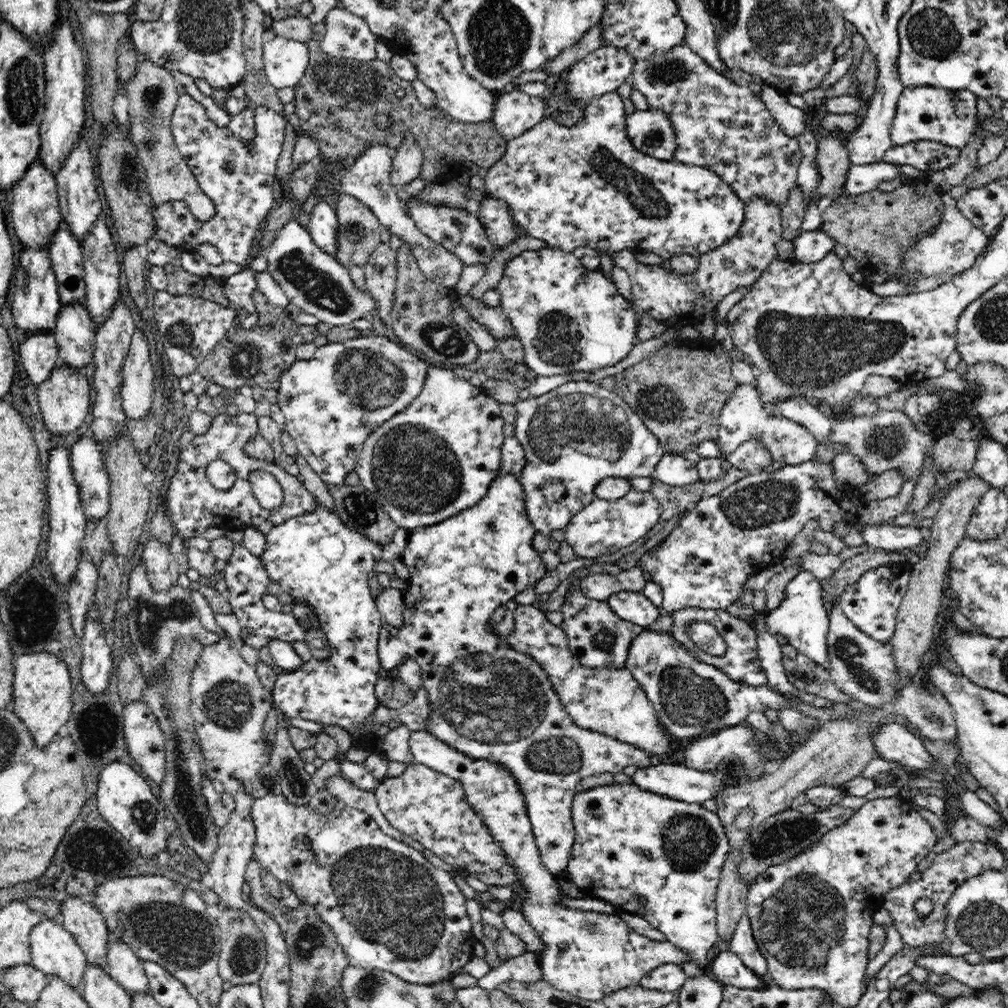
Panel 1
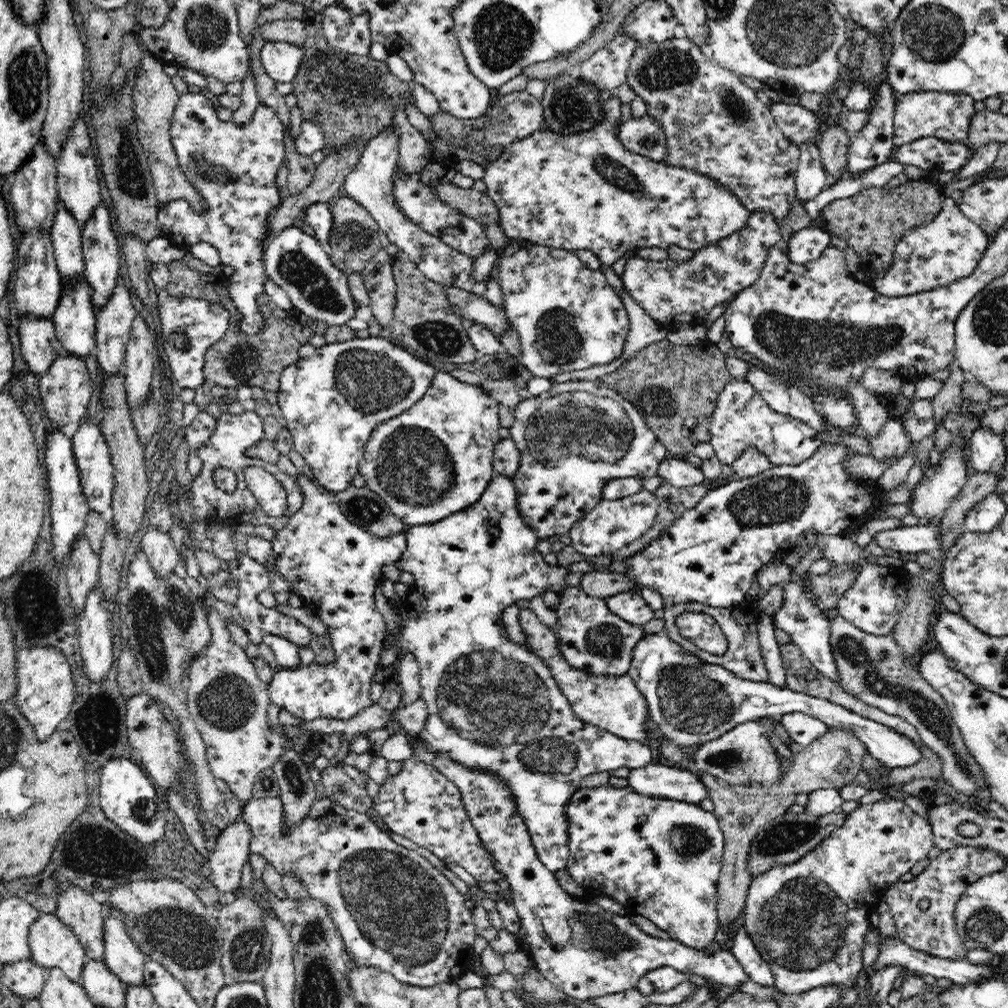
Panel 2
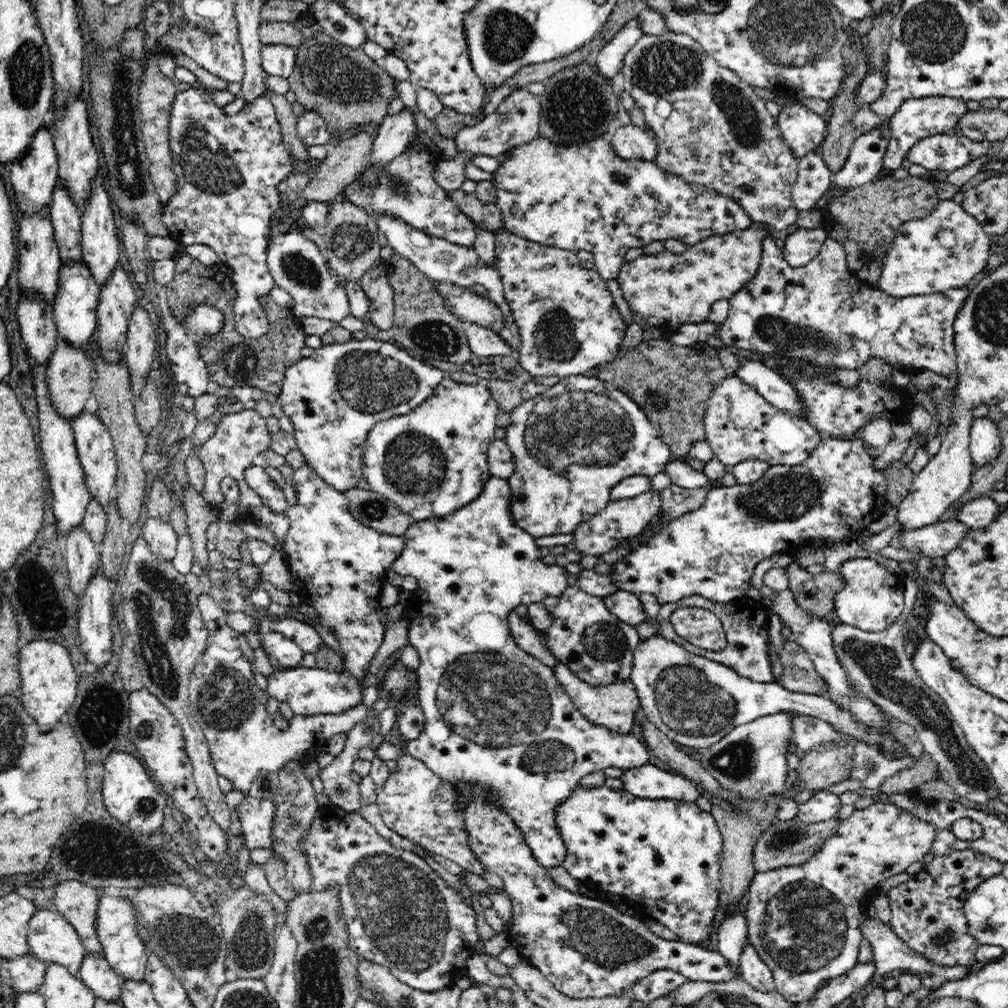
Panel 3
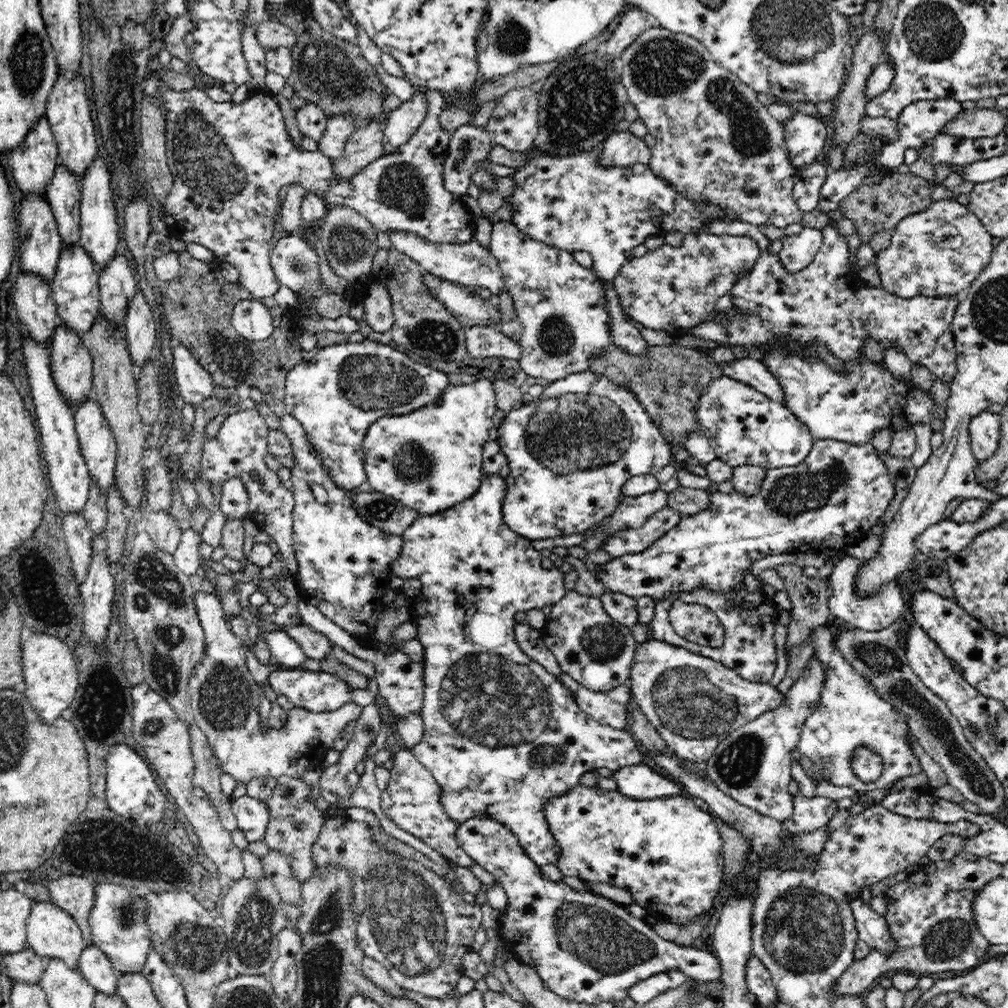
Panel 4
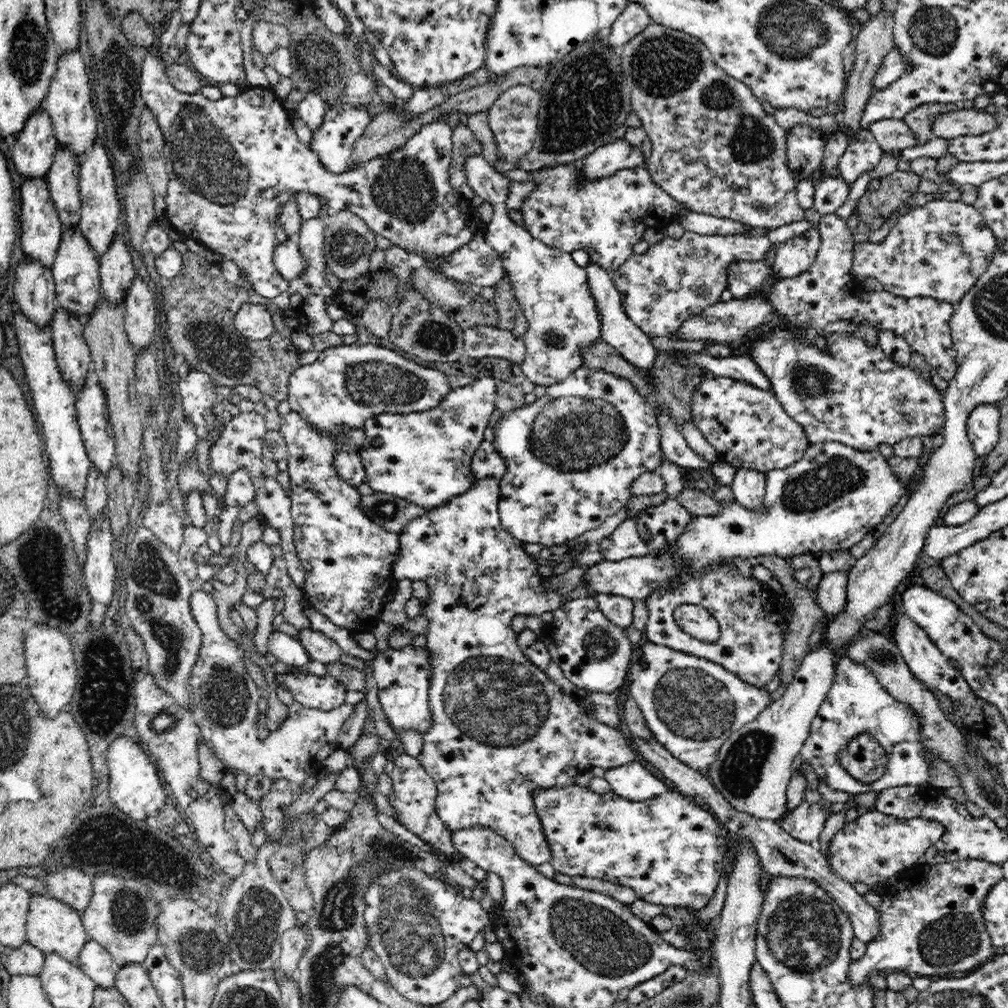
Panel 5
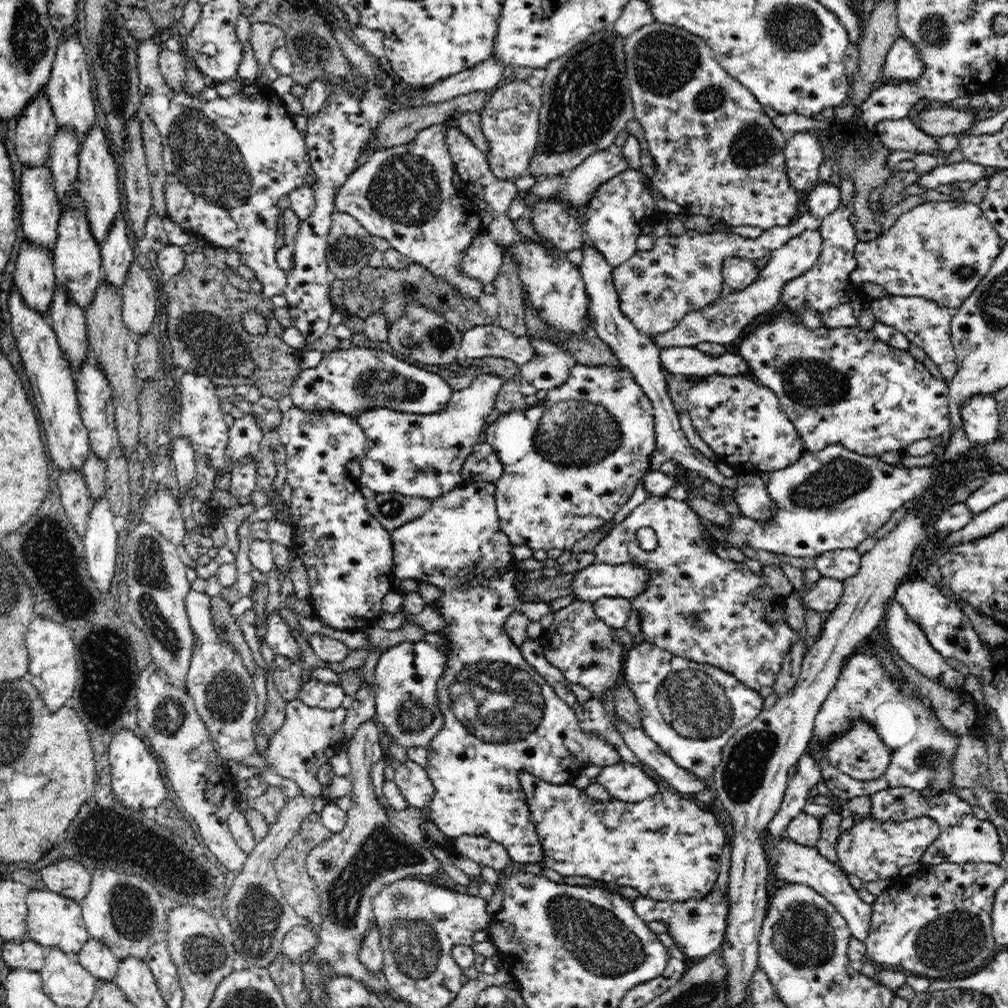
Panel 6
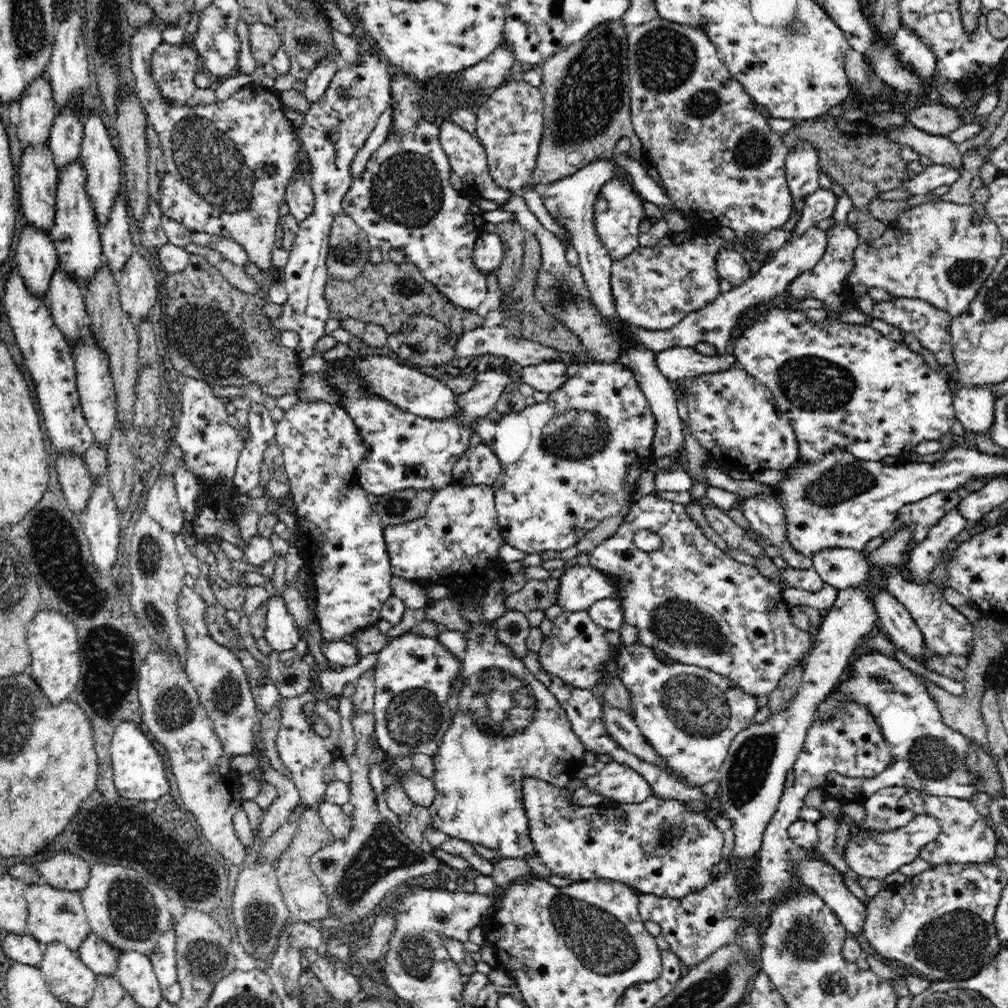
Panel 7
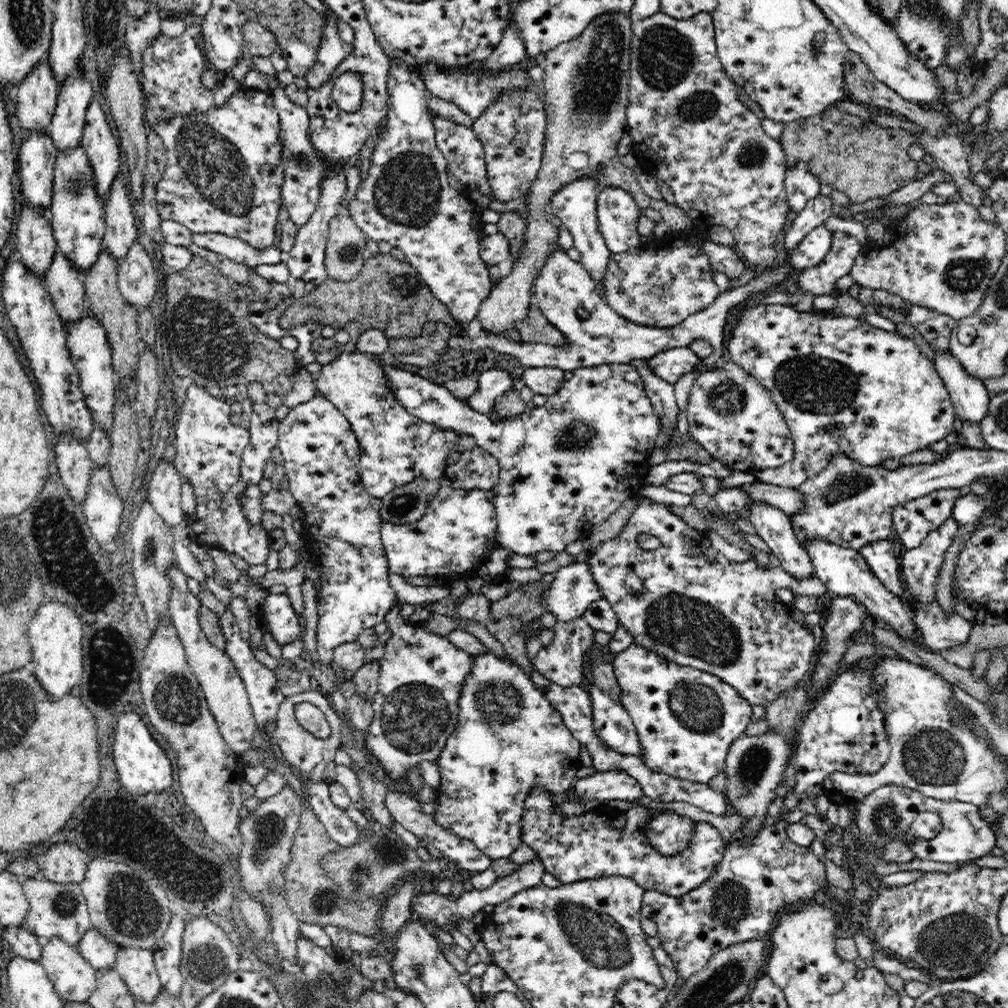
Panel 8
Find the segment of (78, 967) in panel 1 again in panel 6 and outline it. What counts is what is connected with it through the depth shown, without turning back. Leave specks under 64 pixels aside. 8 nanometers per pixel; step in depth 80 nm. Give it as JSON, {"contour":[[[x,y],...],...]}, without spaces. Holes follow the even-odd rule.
{"contour":[[[46,888],[29,889],[27,903],[27,935],[30,940],[36,941],[36,944],[42,945],[45,949],[58,947],[64,953],[75,957],[84,943],[90,939],[80,903]]]}

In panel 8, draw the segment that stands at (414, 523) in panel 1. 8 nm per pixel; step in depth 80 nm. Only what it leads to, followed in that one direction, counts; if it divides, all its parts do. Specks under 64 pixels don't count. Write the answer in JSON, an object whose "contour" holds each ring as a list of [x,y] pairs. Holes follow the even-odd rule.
{"contour":[[[341,352],[332,362],[326,365],[322,365],[320,374],[315,377],[317,383],[318,394],[327,398],[332,404],[336,405],[336,408],[351,422],[352,431],[355,432],[356,439],[359,440],[359,447],[361,450],[360,460],[358,467],[358,472],[360,473],[360,484],[364,485],[364,488],[376,498],[382,498],[387,495],[391,490],[395,488],[407,485],[411,483],[415,478],[424,477],[430,481],[440,481],[444,483],[444,473],[447,469],[448,464],[446,464],[446,456],[454,452],[453,446],[456,444],[457,440],[461,437],[460,432],[452,430],[444,430],[444,428],[436,427],[431,423],[426,423],[420,420],[418,417],[412,416],[401,404],[396,400],[396,397],[392,396],[392,393],[388,392],[388,385],[384,385],[384,370],[380,369],[380,363],[376,359],[372,359],[362,353],[354,352],[347,353]],[[502,369],[485,370],[479,376],[476,392],[466,400],[466,404],[474,411],[486,415],[493,409],[496,400],[504,392],[513,388],[514,381],[508,371]]]}

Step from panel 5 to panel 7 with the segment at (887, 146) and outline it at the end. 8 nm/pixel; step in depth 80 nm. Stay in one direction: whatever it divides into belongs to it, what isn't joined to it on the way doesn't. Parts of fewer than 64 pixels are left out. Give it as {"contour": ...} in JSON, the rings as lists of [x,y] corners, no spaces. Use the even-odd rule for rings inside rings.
{"contour":[[[910,122],[905,127],[886,130],[894,143],[900,143],[903,148],[910,147],[919,155],[930,158],[934,164],[952,169],[963,168],[963,155],[949,137],[928,134]]]}

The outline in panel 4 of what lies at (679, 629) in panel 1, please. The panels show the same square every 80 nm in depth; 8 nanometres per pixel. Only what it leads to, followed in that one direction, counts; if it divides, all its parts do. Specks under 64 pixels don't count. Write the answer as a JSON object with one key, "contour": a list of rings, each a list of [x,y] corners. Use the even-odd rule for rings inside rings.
{"contour":[[[741,586],[732,593],[710,593],[708,589],[700,588],[688,594],[680,594],[678,600],[686,604],[707,606],[714,612],[724,628],[725,638],[723,646],[720,646],[720,648],[706,648],[679,636],[669,621],[669,612],[675,601],[672,597],[656,601],[654,616],[648,625],[651,639],[671,643],[676,647],[683,647],[693,654],[720,662],[728,669],[736,671],[742,679],[747,679],[750,682],[770,682],[777,667],[774,626],[779,617],[779,610],[776,608],[776,603],[774,603],[772,597],[767,597],[761,589],[757,592],[750,592],[748,588]]]}

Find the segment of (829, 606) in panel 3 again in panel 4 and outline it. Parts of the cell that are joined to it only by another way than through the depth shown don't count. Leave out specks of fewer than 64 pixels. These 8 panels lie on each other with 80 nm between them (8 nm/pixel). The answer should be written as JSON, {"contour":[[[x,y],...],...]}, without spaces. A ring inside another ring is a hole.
{"contour":[[[796,563],[776,565],[774,569],[782,577],[785,584],[784,590],[791,600],[791,621],[787,627],[788,638],[786,642],[788,656],[793,647],[805,644],[811,636],[811,632],[817,627],[825,625],[828,616],[830,616],[827,598],[831,595],[831,592],[829,592],[826,578],[817,579],[816,576],[806,576],[803,573],[803,568]]]}

